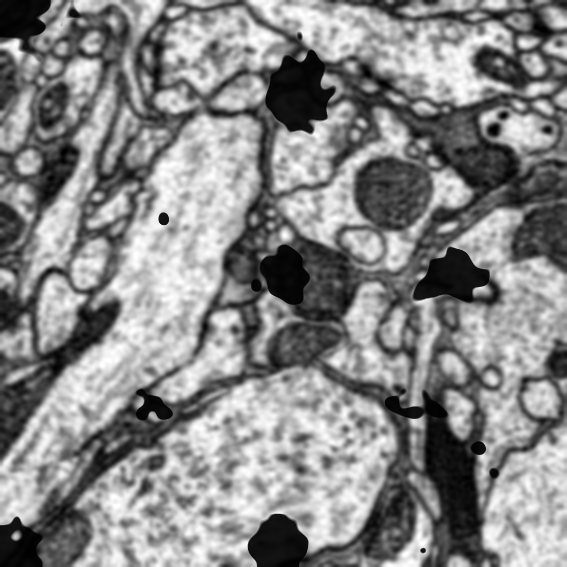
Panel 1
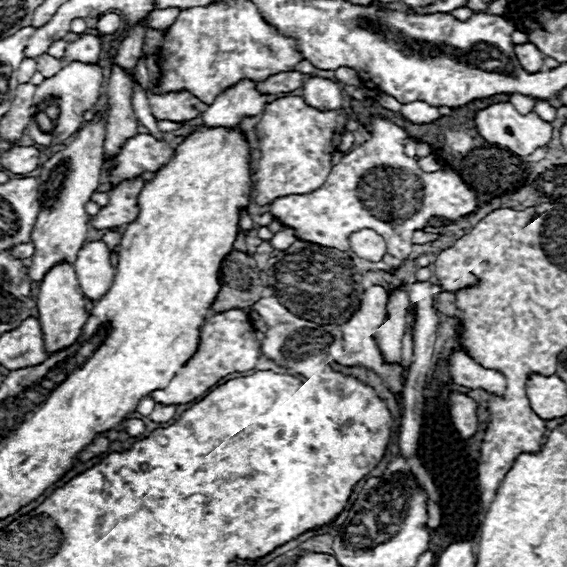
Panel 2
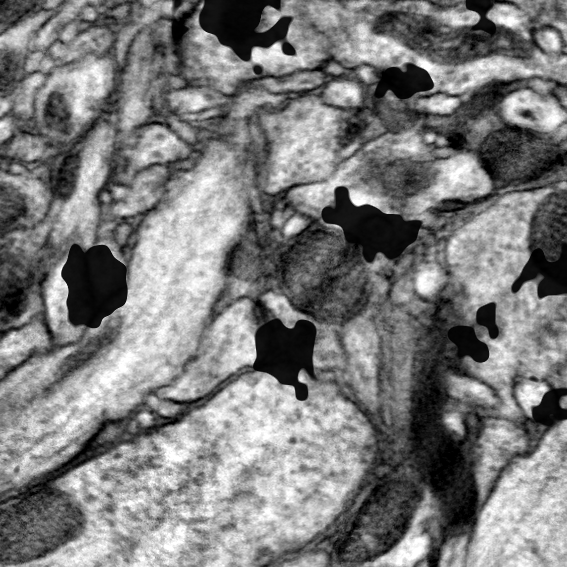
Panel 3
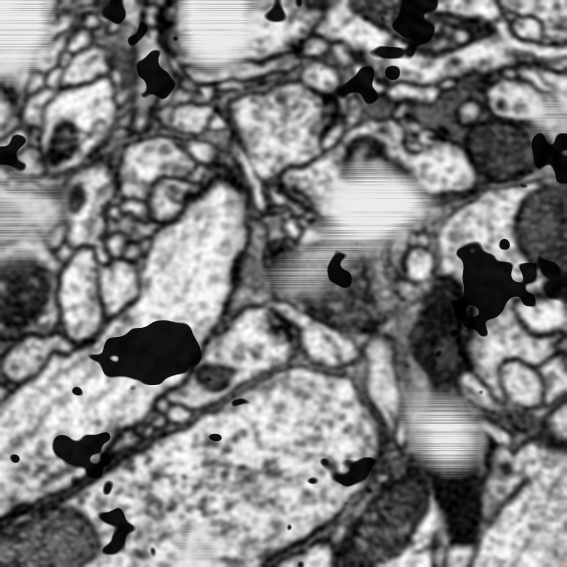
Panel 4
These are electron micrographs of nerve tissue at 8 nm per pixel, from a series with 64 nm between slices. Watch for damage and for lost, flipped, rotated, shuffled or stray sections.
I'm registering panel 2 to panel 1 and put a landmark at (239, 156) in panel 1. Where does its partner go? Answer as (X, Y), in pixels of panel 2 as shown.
(234, 168)

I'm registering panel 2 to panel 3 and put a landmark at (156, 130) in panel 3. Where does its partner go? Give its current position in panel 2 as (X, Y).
(139, 141)

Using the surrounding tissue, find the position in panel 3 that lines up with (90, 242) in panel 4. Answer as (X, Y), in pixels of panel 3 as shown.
(79, 230)

